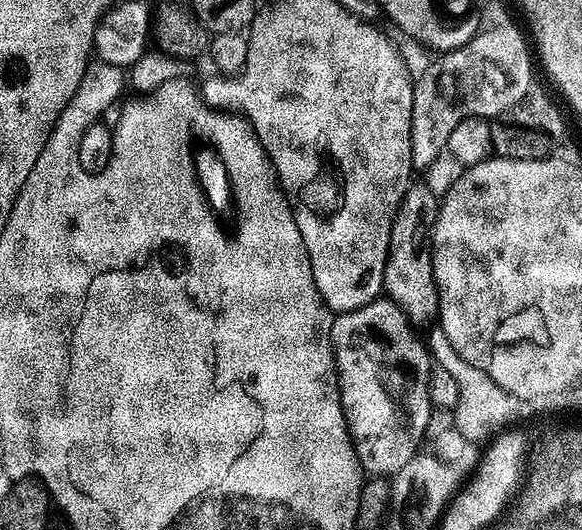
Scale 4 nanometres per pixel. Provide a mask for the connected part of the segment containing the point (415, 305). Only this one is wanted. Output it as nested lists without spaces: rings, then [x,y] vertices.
[[[424,183],[410,184],[391,227],[383,293],[388,300],[395,302],[417,327],[428,326],[438,316],[439,291],[433,270],[433,228],[438,204],[439,199],[433,194],[431,187]]]

